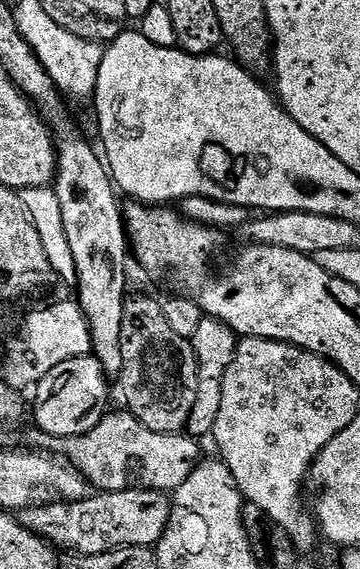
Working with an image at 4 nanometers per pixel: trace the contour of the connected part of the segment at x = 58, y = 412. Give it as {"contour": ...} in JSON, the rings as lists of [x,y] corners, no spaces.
{"contour":[[[93,354],[84,357],[76,357],[72,361],[64,361],[64,365],[56,365],[48,377],[44,377],[33,388],[34,403],[32,399],[32,419],[34,415],[36,427],[44,433],[55,435],[56,437],[70,438],[73,435],[88,434],[108,414],[106,402],[110,399],[110,387],[107,375],[102,372],[100,361],[95,359]]]}

